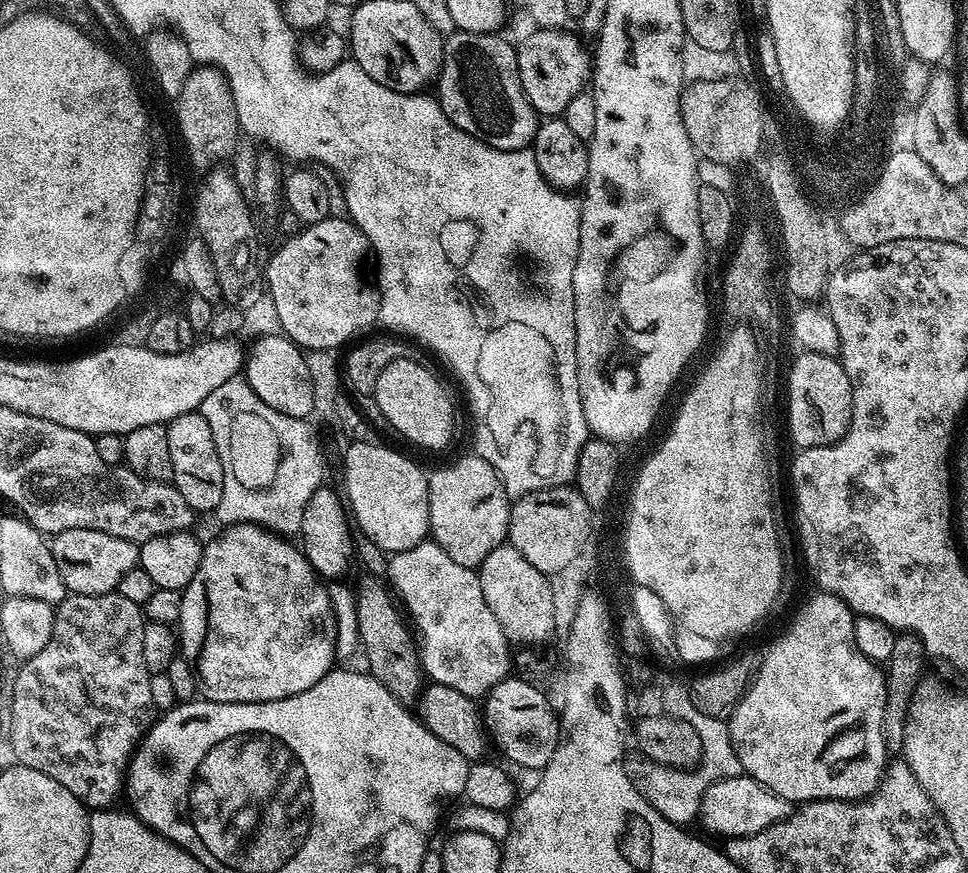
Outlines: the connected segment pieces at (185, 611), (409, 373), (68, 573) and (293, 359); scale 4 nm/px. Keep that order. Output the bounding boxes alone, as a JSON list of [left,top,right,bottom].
[[178,524,338,704],[374,358,456,448],[51,528,140,596],[242,334,314,420]]

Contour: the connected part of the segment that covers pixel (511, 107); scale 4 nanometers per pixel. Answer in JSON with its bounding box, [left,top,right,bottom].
[438,30,538,150]

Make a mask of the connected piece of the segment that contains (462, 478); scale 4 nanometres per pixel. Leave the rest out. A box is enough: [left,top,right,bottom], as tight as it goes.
[428,454,510,570]

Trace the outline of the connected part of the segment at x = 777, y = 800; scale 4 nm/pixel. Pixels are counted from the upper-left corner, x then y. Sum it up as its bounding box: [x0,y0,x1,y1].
[698,774,791,840]

